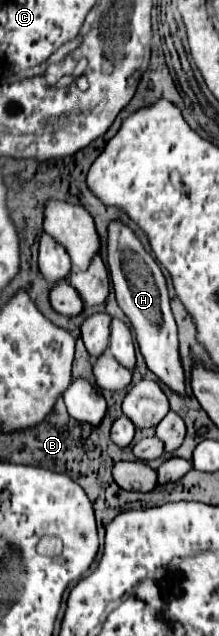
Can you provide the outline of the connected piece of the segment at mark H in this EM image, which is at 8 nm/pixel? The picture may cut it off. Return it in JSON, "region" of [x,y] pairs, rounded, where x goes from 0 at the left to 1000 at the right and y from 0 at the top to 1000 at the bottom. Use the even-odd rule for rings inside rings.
{"region":[[[543,347],[498,354],[489,395],[498,395],[489,410],[498,410],[498,426],[507,426],[507,442],[534,464],[534,476],[598,508],[598,520],[626,533],[635,552],[662,561],[671,577],[790,618],[808,618],[817,624],[845,624],[845,583],[817,561],[808,511],[772,483],[772,464],[763,464],[763,448],[753,448],[735,420],[653,392],[626,369]]]}

